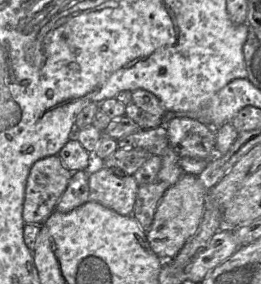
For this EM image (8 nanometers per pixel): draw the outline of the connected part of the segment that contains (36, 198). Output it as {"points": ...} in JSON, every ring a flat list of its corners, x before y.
{"points":[[58,155,37,160,31,167,23,204,25,224,42,225,56,210,56,205,66,190,72,173]]}

